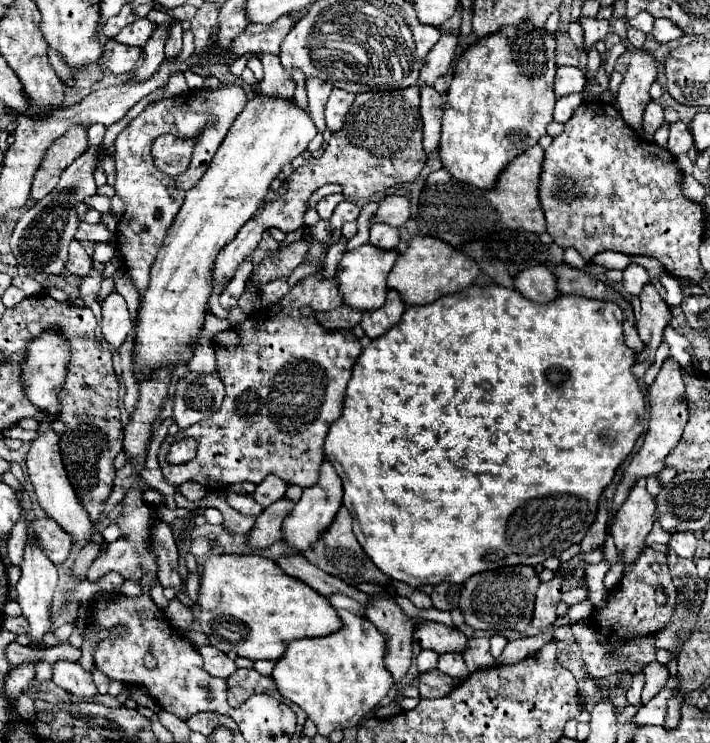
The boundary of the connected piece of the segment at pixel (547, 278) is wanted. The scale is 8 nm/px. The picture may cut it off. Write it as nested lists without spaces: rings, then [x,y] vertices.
[[[538,265],[538,267],[520,271],[514,277],[514,289],[522,297],[526,297],[530,301],[538,301],[538,303],[548,303],[548,301],[556,299],[556,295],[558,295],[556,277],[546,265]]]

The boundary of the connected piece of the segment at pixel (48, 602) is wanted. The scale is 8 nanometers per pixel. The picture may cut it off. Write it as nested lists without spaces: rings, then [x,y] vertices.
[[[26,541],[20,569],[22,569],[22,577],[16,585],[16,591],[18,591],[18,603],[24,611],[24,617],[30,621],[28,635],[32,639],[42,639],[44,633],[50,631],[50,617],[46,615],[46,611],[50,611],[50,607],[52,607],[54,589],[58,583],[58,571],[56,571],[56,565],[46,557],[46,553],[42,551],[42,547],[36,541]]]

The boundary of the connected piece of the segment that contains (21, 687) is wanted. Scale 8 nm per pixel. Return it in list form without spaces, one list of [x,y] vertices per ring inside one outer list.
[[[34,663],[14,667],[14,671],[6,677],[6,687],[4,687],[6,695],[8,695],[12,701],[16,701],[16,697],[18,697],[20,693],[28,691],[30,681],[34,679],[34,675],[36,675],[36,665],[34,665]]]

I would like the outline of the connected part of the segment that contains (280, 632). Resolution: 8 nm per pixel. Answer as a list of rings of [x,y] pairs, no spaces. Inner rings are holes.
[[[218,555],[208,557],[202,567],[198,589],[198,621],[210,639],[210,645],[222,653],[234,651],[252,661],[276,661],[284,645],[294,639],[330,635],[342,621],[326,597],[318,595],[302,581],[286,577],[274,561],[260,555]]]

